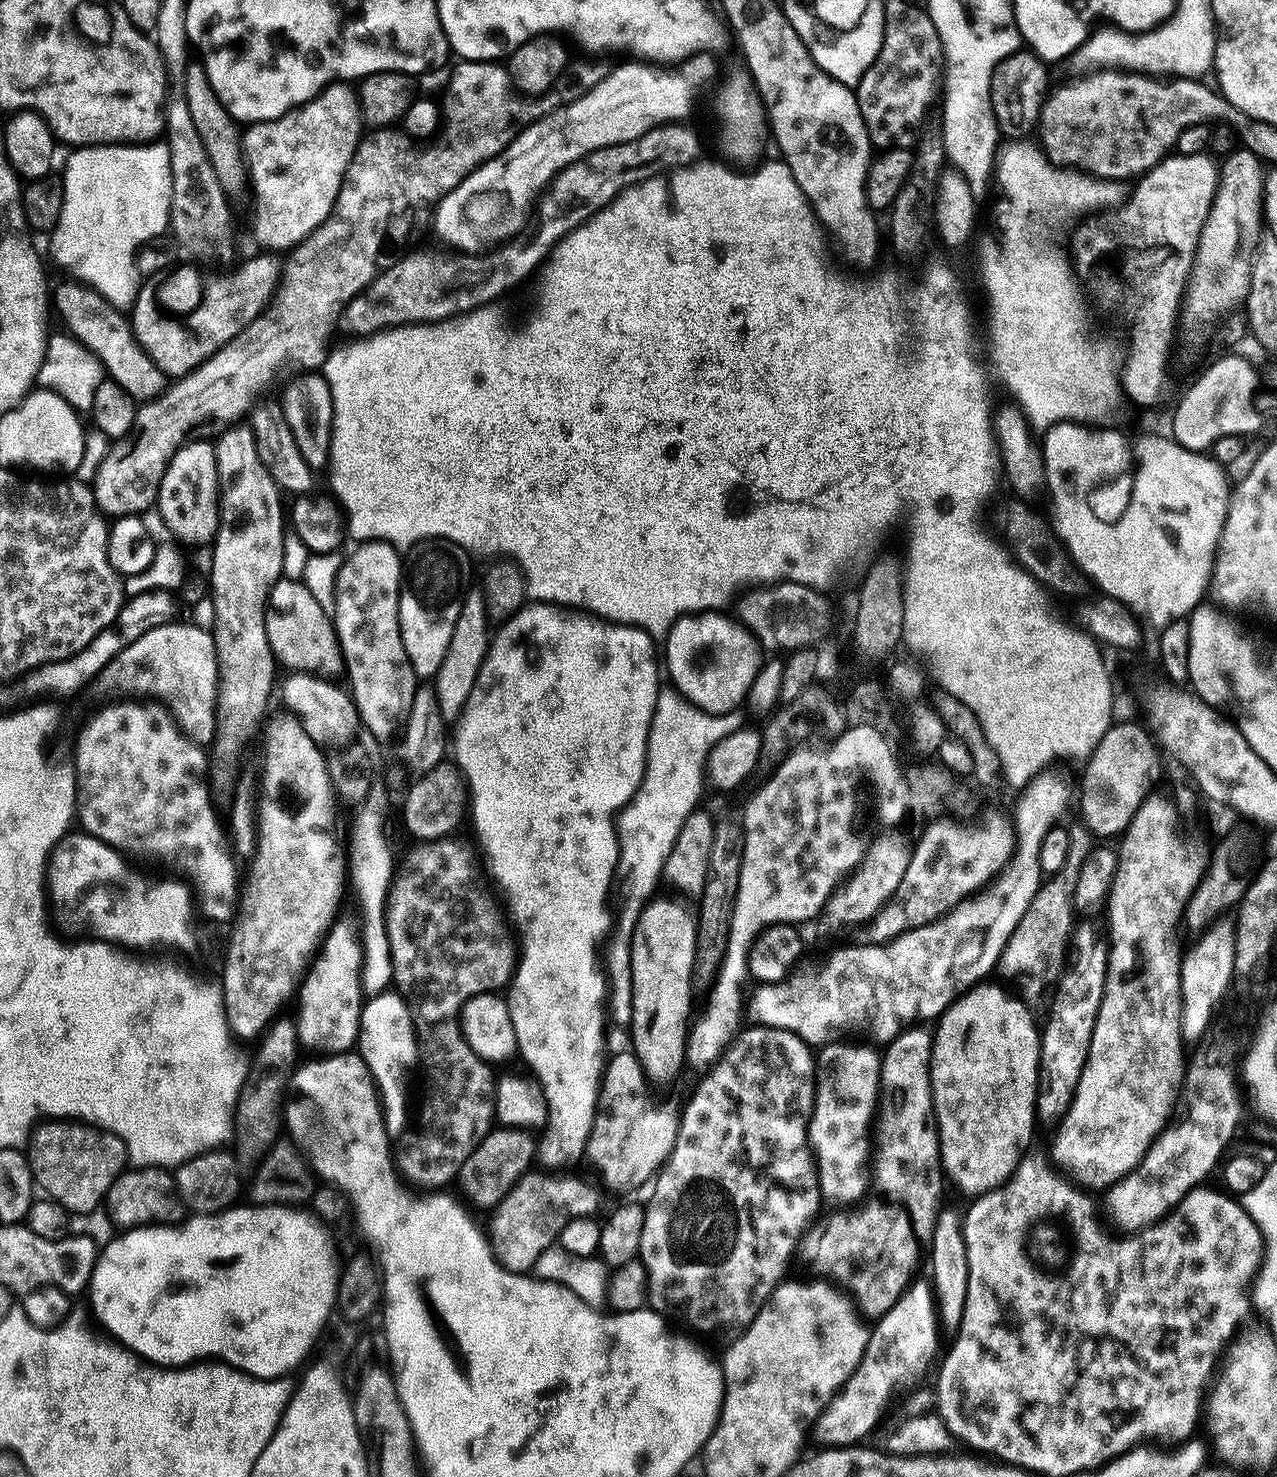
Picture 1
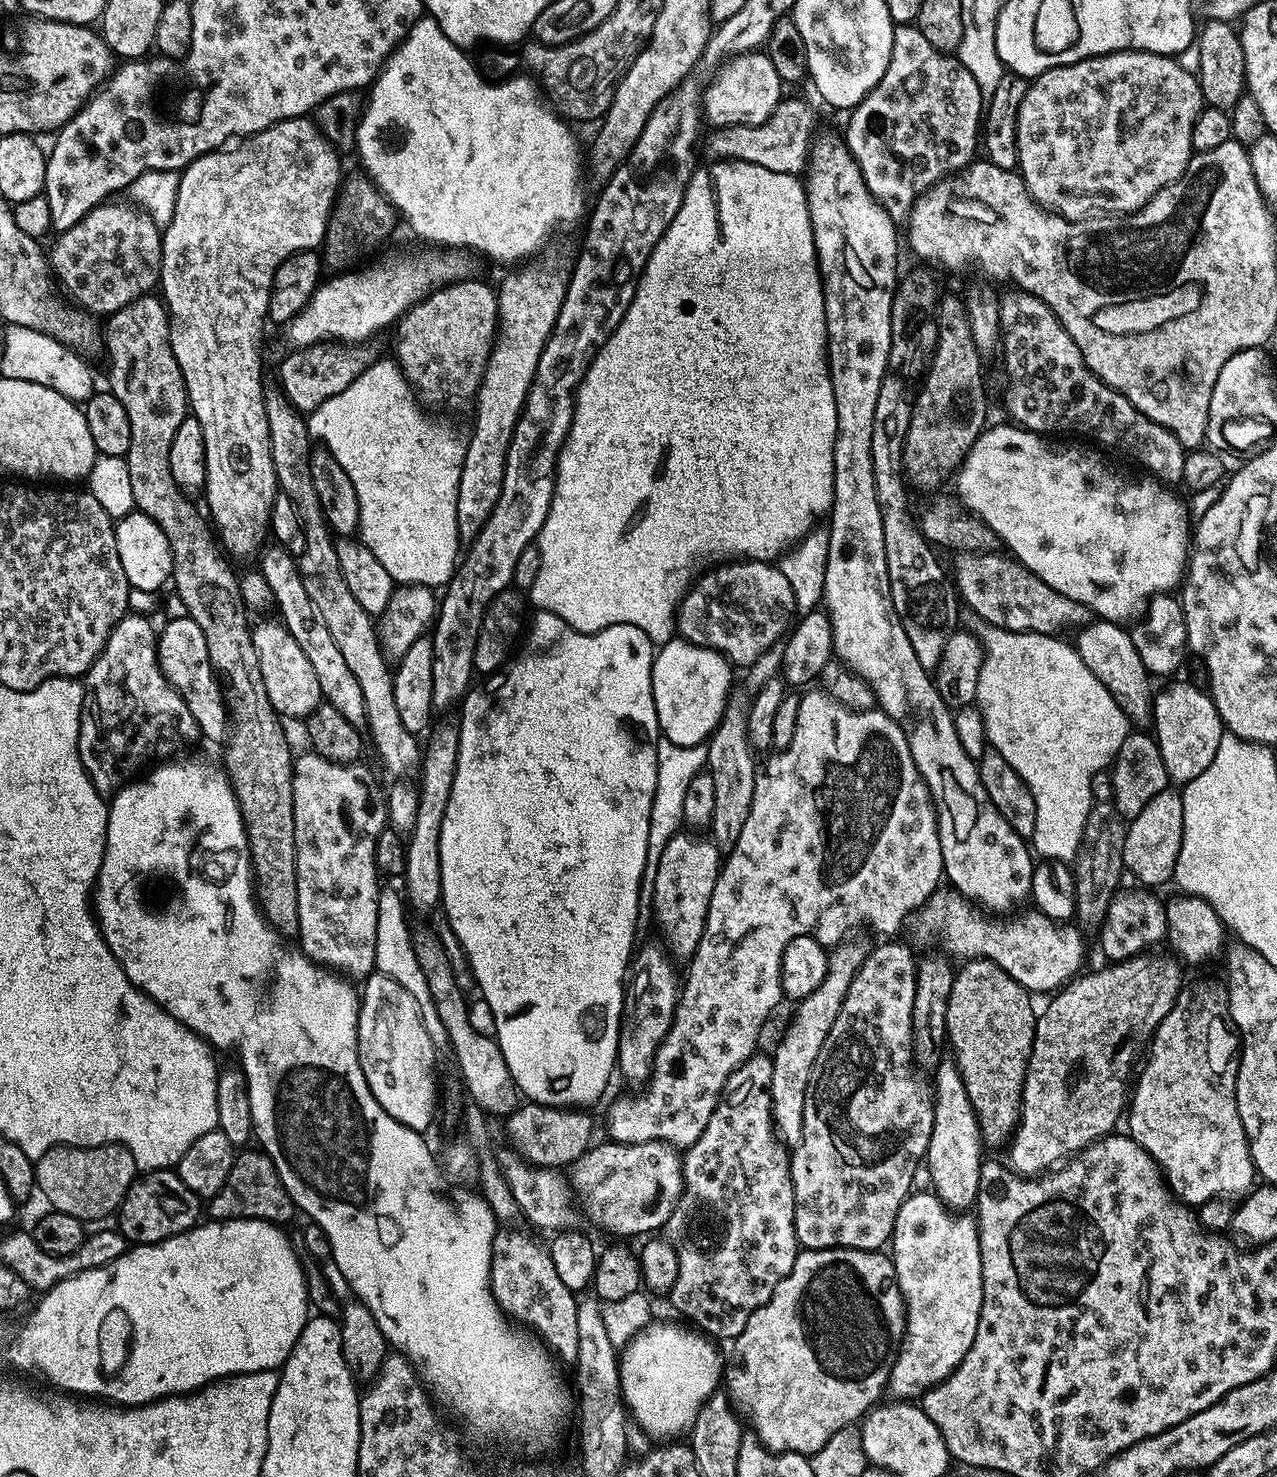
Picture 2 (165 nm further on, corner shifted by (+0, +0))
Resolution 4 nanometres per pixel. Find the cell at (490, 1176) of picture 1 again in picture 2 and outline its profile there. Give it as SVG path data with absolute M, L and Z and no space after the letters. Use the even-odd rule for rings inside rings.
M523 1103L512 1111L505 1121L507 1143L521 1159L536 1167L569 1165L590 1146L592 1124L582 1110L555 1108L552 1105Z

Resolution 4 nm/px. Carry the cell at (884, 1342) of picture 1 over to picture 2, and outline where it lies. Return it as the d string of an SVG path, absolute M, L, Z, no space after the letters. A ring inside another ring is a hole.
M925 1190L913 1191L902 1202L898 1209L898 1218L894 1222L892 1239L890 1241L890 1252L892 1255L892 1265L896 1268L896 1281L900 1287L900 1293L904 1299L904 1341L900 1344L900 1350L896 1353L896 1360L892 1363L892 1369L888 1375L887 1391L893 1392L895 1399L900 1402L912 1402L923 1397L925 1392L929 1392L936 1384L941 1384L943 1380L951 1374L966 1358L970 1346L974 1346L974 1334L978 1334L978 1318L982 1314L982 1254L980 1253L980 1231L976 1229L976 1221L968 1214L953 1214L945 1208L944 1203L936 1197L935 1192Z

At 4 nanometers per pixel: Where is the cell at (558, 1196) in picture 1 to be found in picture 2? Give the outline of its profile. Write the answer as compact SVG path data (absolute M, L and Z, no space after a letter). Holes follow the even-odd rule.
M659 1140L641 1144L607 1143L589 1147L570 1164L570 1188L579 1207L580 1204L584 1207L585 1218L613 1232L616 1238L643 1237L655 1233L652 1232L655 1228L663 1229L684 1190L682 1160L677 1149Z

